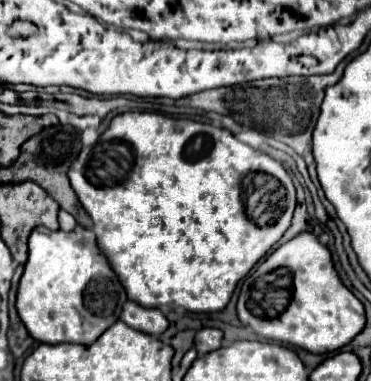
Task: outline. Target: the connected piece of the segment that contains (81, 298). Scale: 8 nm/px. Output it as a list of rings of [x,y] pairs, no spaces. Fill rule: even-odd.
[[[76,226],[72,232],[62,230],[52,232],[46,228],[36,228],[30,234],[28,248],[30,256],[24,266],[24,274],[20,278],[16,308],[30,336],[44,344],[62,344],[62,342],[92,344],[94,340],[98,340],[102,332],[108,330],[120,318],[122,306],[128,300],[128,296],[118,276],[114,274],[106,254],[98,248],[94,232],[82,226]]]

